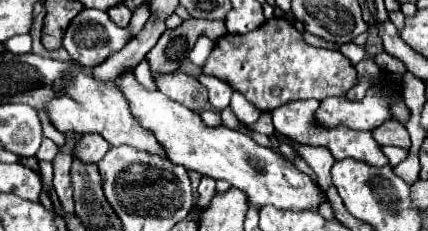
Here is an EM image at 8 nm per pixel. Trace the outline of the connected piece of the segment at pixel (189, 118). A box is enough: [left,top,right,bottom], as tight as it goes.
[117,73,329,211]

